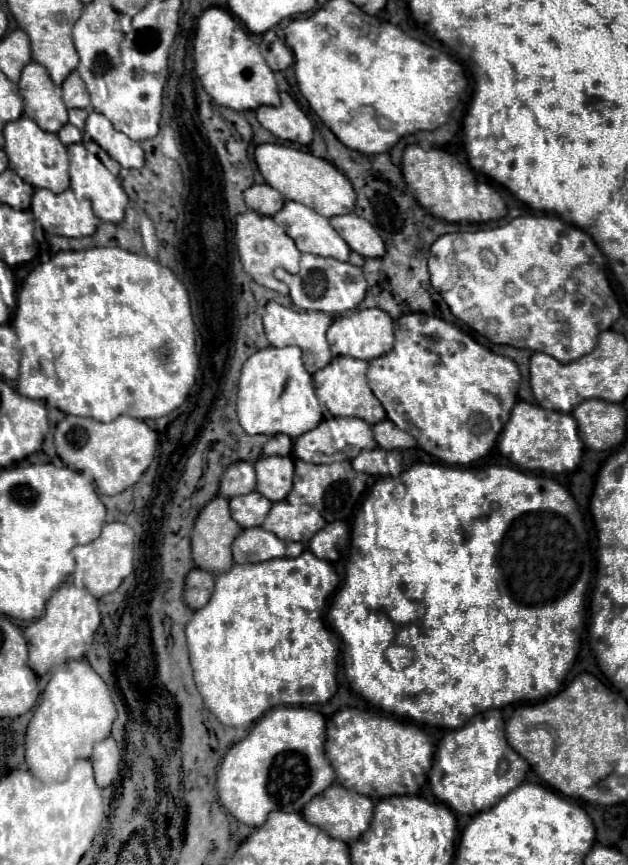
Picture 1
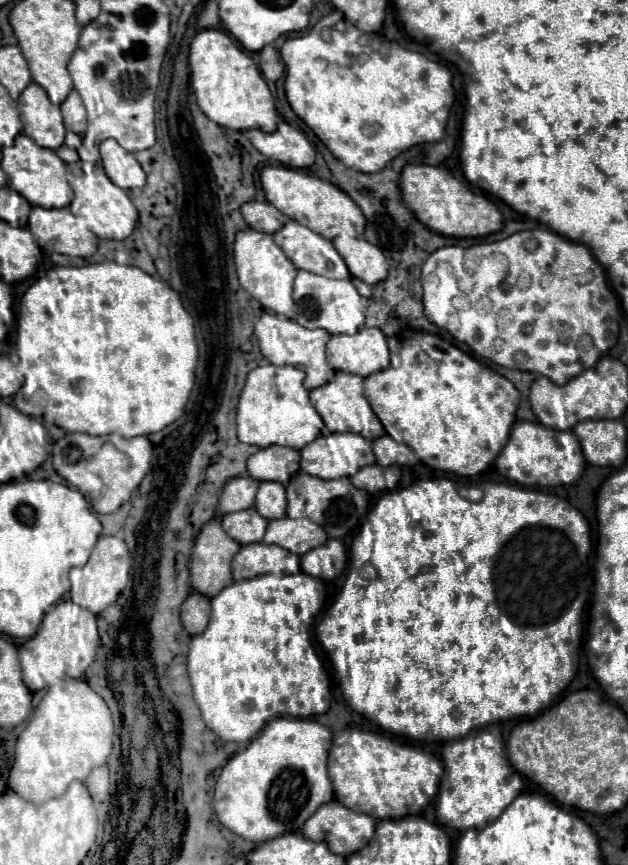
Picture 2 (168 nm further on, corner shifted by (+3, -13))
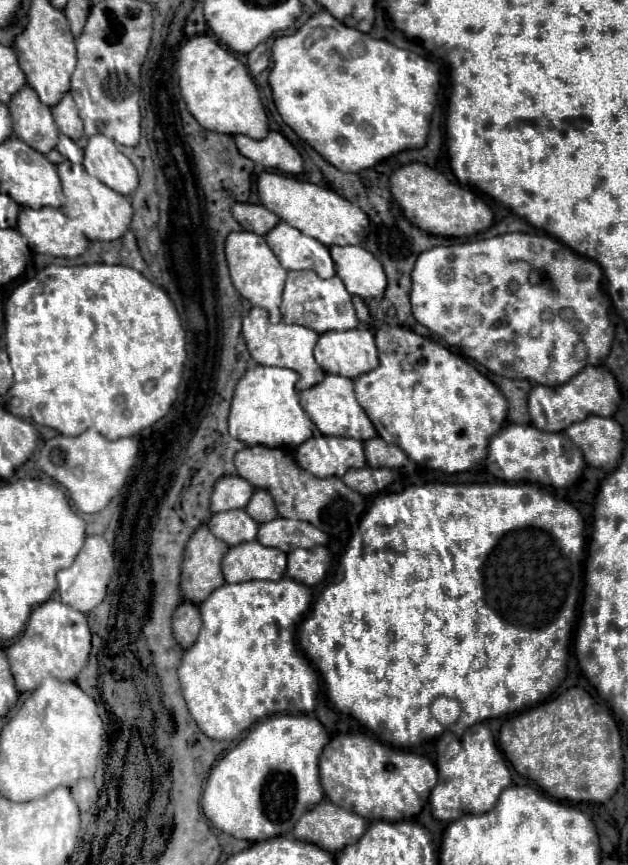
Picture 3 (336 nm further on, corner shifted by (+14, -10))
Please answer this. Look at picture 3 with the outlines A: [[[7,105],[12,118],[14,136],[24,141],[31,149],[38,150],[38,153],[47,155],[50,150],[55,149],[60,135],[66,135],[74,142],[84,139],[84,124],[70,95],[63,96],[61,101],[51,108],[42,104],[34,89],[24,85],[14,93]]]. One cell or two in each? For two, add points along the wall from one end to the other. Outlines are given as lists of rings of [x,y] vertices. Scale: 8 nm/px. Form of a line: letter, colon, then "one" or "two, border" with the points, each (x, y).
A: two, border (51, 108), (50, 112), (58, 129), (57, 135), (59, 138)

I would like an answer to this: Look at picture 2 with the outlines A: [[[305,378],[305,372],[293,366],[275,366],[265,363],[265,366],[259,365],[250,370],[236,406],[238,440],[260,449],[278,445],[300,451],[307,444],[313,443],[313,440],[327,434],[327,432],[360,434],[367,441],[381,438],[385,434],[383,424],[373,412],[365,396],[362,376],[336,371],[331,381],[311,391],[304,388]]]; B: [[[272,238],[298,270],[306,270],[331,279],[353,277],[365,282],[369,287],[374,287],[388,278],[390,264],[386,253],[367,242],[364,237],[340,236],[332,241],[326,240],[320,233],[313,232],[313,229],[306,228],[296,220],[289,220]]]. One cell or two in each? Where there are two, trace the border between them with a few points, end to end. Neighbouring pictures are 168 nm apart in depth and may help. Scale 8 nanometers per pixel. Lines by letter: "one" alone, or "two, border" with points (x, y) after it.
A: two, border (310, 391), (310, 404), (321, 418), (327, 431)
B: two, border (332, 241), (343, 259), (352, 276)

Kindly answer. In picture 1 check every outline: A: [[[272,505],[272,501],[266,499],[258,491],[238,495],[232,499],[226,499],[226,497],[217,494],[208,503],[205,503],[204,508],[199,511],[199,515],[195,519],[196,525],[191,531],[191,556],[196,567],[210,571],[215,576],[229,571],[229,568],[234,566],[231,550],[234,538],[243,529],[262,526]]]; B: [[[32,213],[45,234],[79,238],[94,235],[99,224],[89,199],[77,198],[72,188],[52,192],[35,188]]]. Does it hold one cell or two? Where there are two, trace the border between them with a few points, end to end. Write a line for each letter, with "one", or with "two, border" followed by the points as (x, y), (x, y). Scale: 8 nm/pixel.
A: two, border (229, 499), (228, 504), (231, 516), (243, 528)
B: one

